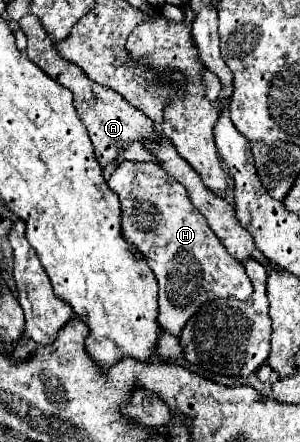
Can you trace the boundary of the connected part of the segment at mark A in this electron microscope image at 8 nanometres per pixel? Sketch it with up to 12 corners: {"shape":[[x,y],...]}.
{"shape":[[37,17],[19,25],[27,57],[73,93],[101,167],[157,135],[117,91],[59,57]]}

